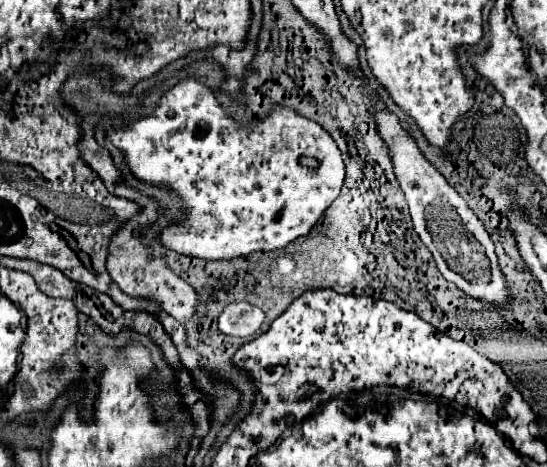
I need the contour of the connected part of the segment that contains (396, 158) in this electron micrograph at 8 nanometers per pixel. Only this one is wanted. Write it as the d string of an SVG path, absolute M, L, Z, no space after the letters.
M380 98L372 100L370 114L376 122L380 138L388 146L388 154L394 164L394 174L410 206L414 230L418 232L426 248L434 254L434 260L442 276L472 298L492 302L498 308L506 306L510 294L506 290L506 280L500 274L494 244L488 232L484 230L484 224L468 208L466 200L454 190L454 186L450 186L448 180L424 158L422 150L418 148L410 132L402 126L400 118L394 112L390 112Z

